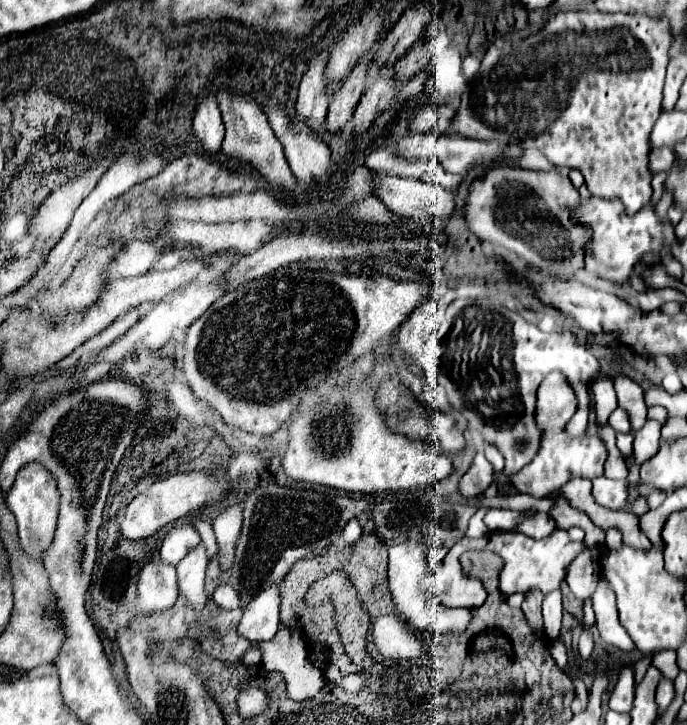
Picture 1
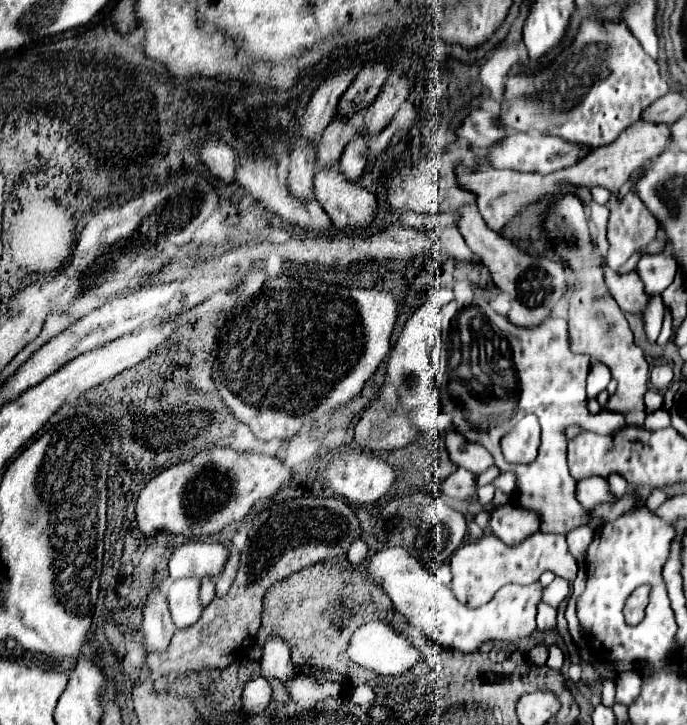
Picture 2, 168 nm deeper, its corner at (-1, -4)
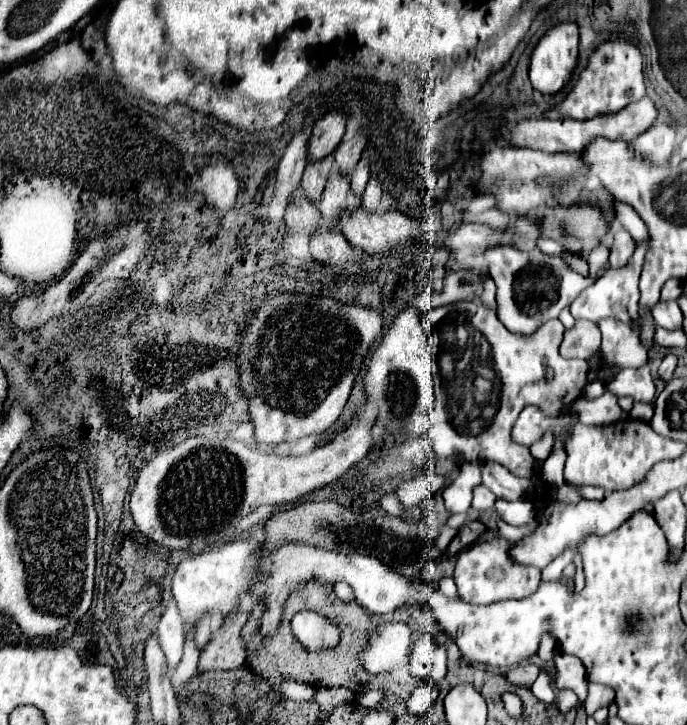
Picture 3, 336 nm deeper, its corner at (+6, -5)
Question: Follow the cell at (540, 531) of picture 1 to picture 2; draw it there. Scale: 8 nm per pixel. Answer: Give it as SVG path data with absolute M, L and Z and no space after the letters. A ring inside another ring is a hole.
M511 503L511 505L505 505L505 507L491 511L487 531L491 535L499 537L503 543L515 545L515 543L523 541L523 537L537 533L539 523L537 523L535 513Z

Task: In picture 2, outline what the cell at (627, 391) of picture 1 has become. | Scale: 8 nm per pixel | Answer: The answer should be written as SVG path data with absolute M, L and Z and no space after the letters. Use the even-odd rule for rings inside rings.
M565 193L559 197L555 203L555 209L549 209L547 221L545 221L545 231L549 239L555 243L555 259L563 261L569 265L571 271L575 271L579 289L570 303L568 311L569 343L575 353L585 353L595 361L605 363L611 369L611 375L619 381L617 391L609 397L609 401L603 405L607 411L619 411L625 415L627 425L639 425L643 427L645 419L645 405L643 405L643 395L647 391L647 381L649 381L649 363L641 351L641 347L635 345L633 333L629 329L629 323L619 309L619 305L609 297L603 275L601 275L601 265L603 259L595 257L595 245L589 235L587 227L587 215L585 207L581 201Z

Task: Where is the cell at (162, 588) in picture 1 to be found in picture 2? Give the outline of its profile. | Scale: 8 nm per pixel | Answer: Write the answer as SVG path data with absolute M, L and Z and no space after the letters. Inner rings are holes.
M159 589L149 593L143 611L143 633L147 637L147 651L165 651L175 633L175 625L171 625L167 609L167 597Z

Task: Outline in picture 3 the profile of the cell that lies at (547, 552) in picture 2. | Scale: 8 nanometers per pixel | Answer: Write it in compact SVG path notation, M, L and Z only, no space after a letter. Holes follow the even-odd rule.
M494 536L484 542L476 542L464 548L456 556L454 568L454 582L458 588L458 596L470 604L492 604L504 598L524 598L536 592L540 584L540 568L514 564L510 556L510 548L514 542L506 540L504 536Z

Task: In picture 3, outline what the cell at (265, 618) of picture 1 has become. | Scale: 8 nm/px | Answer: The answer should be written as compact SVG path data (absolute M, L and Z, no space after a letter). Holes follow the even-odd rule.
M288 680L280 682L280 688L286 698L296 700L296 702L308 702L308 700L312 700L312 696L316 692L316 688L312 688L312 686L306 686L300 682L288 682Z

